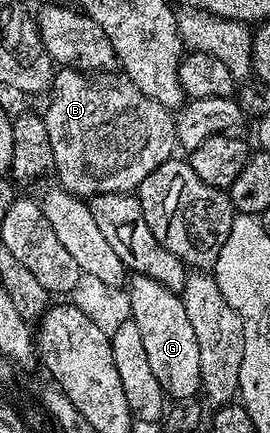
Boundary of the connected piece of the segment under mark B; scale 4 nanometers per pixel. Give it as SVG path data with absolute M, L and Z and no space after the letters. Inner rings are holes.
M60 66L51 80L51 100L43 115L45 129L49 129L49 145L53 145L54 174L59 175L58 186L84 201L90 201L94 195L101 193L134 192L141 181L157 169L157 165L172 158L177 151L175 115L168 108L145 97L145 93L141 93L141 89L132 83L98 83L95 79L98 78L77 71L74 66Z

